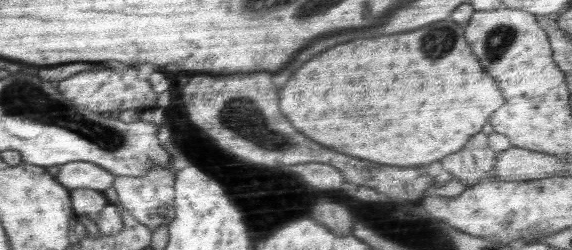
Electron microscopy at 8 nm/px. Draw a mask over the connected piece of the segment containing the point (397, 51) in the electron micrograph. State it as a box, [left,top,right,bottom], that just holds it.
[282,19,504,167]

